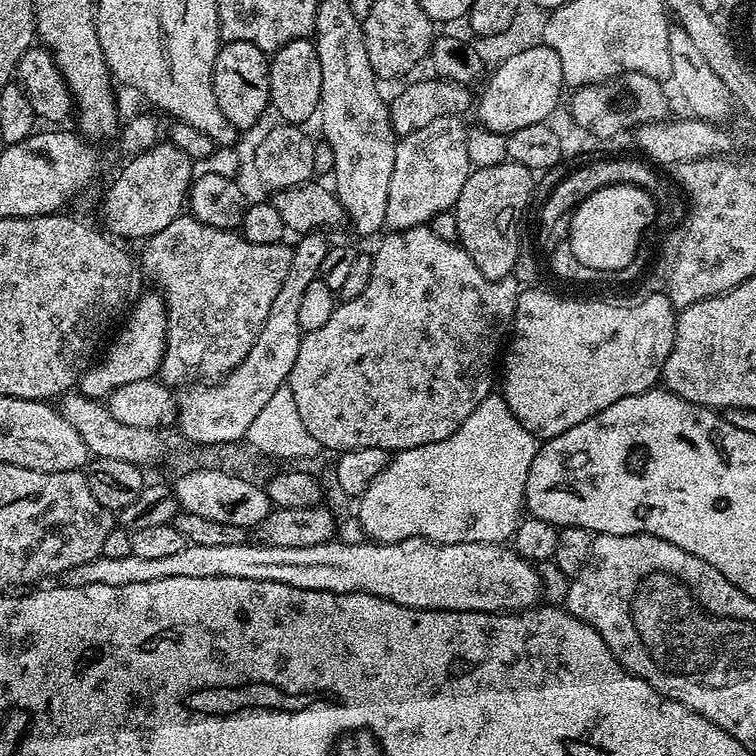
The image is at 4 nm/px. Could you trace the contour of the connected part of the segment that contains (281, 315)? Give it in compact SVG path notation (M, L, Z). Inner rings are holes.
M320 230L305 232L299 237L297 244L291 245L292 257L290 258L290 270L286 270L286 282L282 282L282 290L278 290L278 298L274 298L274 306L270 306L270 318L262 326L258 338L252 344L252 349L247 358L233 372L229 372L219 382L192 382L179 393L176 405L175 427L191 443L196 446L205 444L234 444L243 441L250 430L250 422L270 402L274 390L285 387L288 375L294 366L294 358L298 358L298 346L300 345L301 331L298 326L298 309L302 302L302 294L310 282L318 279L322 258L325 258L330 247L325 233Z

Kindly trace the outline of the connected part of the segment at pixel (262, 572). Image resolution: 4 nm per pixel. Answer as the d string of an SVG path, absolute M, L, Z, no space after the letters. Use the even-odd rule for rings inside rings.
M407 536L396 544L375 542L345 542L333 538L314 546L274 546L263 542L249 542L234 546L194 546L187 544L174 554L162 558L138 558L131 554L108 556L101 554L80 566L59 573L63 587L130 586L134 582L154 582L158 578L254 578L254 582L282 582L302 590L319 592L365 592L386 598L398 606L438 610L439 612L502 612L511 614L525 611L542 596L540 573L529 561L523 560L511 547L504 544L435 544L425 536Z

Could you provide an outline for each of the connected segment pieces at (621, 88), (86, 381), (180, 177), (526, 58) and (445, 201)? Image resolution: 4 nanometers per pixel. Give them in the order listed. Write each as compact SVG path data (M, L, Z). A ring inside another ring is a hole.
M626 72L611 81L575 89L570 111L581 128L588 129L597 139L604 140L628 129L637 129L648 122L665 119L669 112L663 88L661 81L643 73Z
M151 290L142 295L131 308L128 316L123 317L123 324L109 344L102 360L89 365L78 381L79 391L92 399L105 399L110 393L127 383L153 379L160 369L165 352L165 336L168 333L168 313L164 309L163 296Z
M158 142L153 148L135 153L129 160L132 161L117 174L112 189L105 194L104 205L101 206L100 212L104 215L105 225L103 224L103 227L113 237L121 241L140 240L139 242L144 242L149 236L158 234L158 230L166 230L166 226L170 226L170 222L177 220L185 211L188 190L194 179L194 171L192 172L194 162L183 150L171 142Z
M540 44L521 53L505 55L500 61L496 73L487 77L489 80L484 93L478 96L474 104L474 113L480 119L477 120L479 127L508 137L514 130L545 123L551 112L561 107L560 91L566 88L558 54Z
M460 116L434 118L434 122L414 130L414 134L399 137L394 154L394 174L390 174L390 194L386 194L385 225L389 229L419 228L427 225L440 212L455 209L458 194L466 186L466 178L474 170L470 158L466 158L466 134L468 128Z

